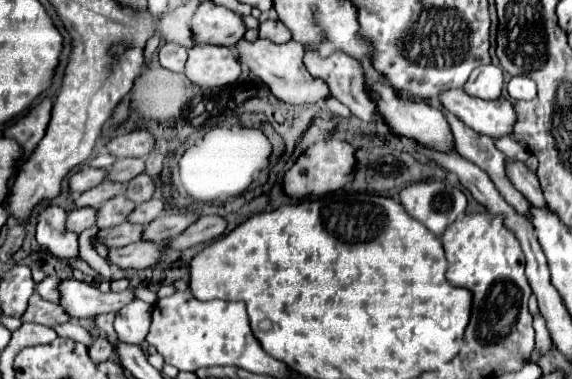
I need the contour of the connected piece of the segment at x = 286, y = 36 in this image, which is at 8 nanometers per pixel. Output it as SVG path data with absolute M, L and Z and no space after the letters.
M266 20L266 22L262 22L258 32L260 32L260 38L268 38L274 44L284 44L284 42L288 42L292 38L290 30L280 20Z

